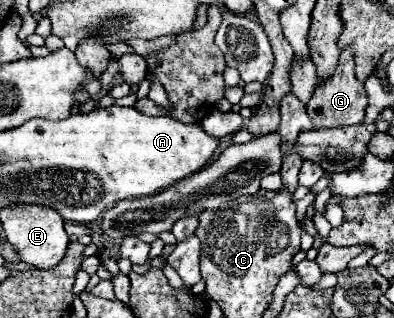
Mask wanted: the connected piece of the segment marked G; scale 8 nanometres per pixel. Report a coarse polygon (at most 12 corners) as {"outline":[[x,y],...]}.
{"outline":[[352,49],[314,89],[306,111],[316,129],[362,123],[368,99]]}

